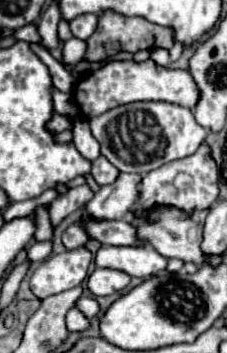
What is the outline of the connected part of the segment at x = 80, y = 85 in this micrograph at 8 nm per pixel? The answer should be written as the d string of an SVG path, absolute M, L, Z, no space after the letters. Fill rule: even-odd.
M134 59L108 61L100 69L80 79L74 87L74 103L84 119L92 119L118 105L126 105L134 101L168 101L192 109L198 101L198 89L188 71L158 67L152 59L146 59L142 63Z

